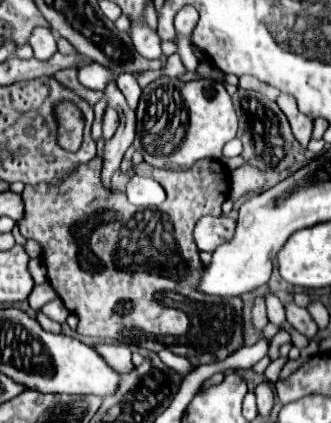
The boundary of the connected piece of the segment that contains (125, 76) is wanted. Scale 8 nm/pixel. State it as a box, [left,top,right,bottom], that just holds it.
[116,73,142,109]

